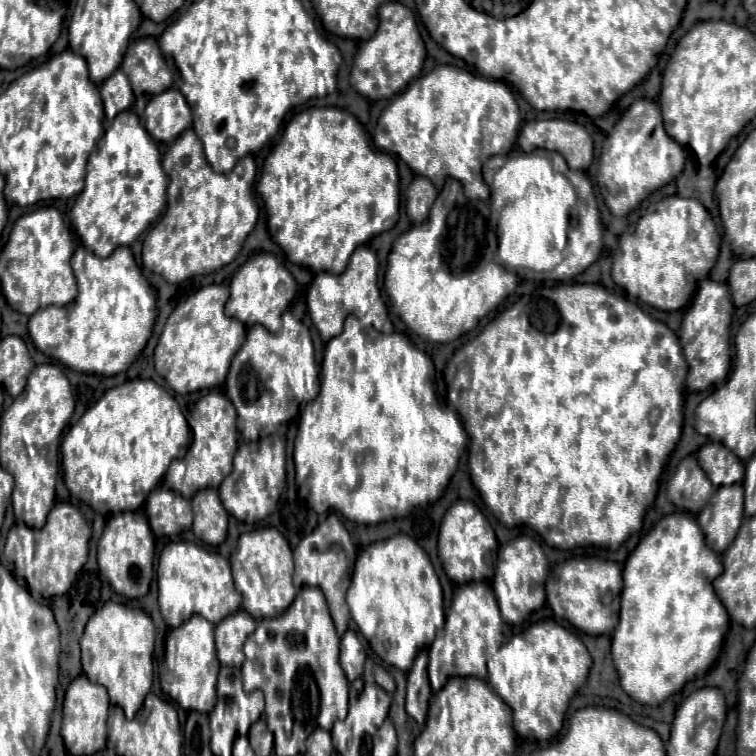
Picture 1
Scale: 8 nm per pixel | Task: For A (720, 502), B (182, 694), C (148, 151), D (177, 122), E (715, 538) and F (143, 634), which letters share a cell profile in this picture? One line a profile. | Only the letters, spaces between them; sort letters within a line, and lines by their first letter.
A E
B
C
D
F

